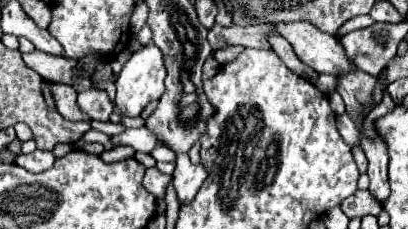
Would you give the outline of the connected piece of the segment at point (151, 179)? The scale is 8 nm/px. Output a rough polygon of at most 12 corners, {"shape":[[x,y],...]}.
{"shape":[[149,168],[143,186],[155,196],[165,198],[171,176]]}

